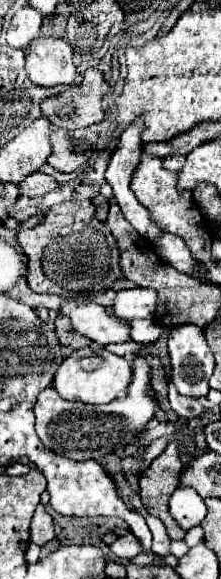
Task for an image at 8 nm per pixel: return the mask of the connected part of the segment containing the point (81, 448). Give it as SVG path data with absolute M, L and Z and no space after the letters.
M132 356L134 364L134 382L122 400L114 400L108 404L84 404L84 402L68 402L60 398L54 388L46 388L34 406L36 412L36 432L46 448L52 452L66 456L70 460L98 460L116 448L126 448L134 444L148 426L148 422L156 416L158 400L152 394L152 366L146 356Z

